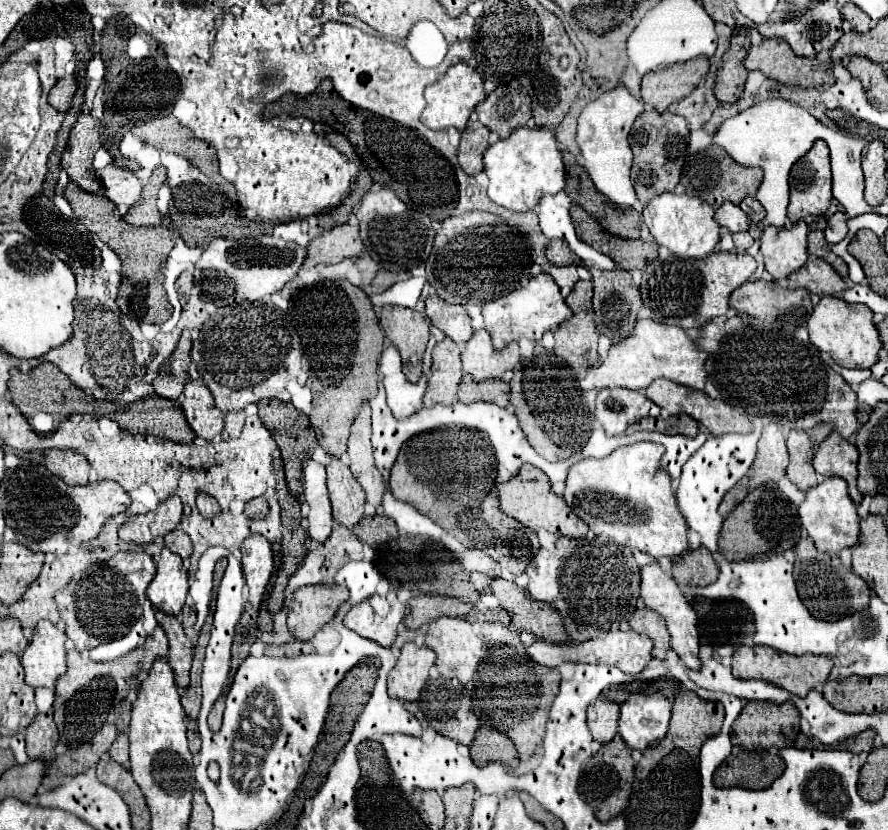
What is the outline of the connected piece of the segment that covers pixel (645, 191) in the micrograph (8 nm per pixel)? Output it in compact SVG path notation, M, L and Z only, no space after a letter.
M655 109L643 111L631 129L629 143L633 149L633 167L631 167L631 181L635 185L637 197L641 203L647 203L649 199L673 191L675 185L681 179L681 169L683 169L683 157L689 145L689 129L687 121L681 115L675 113L657 113Z

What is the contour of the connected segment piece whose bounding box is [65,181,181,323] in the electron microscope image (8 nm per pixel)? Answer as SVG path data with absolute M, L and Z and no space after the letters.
M73 181L67 183L65 187L65 197L75 213L75 217L89 229L93 231L105 245L109 245L117 257L121 259L121 289L119 289L119 297L117 297L117 305L119 309L137 321L145 321L145 323L163 323L171 317L173 307L167 301L165 289L163 289L163 279L161 279L161 267L171 251L171 247L175 245L175 239L181 237L177 227L165 219L159 227L135 227L129 225L121 219L119 211L115 205L111 205L111 201L107 201L107 197L97 195L97 193L87 193L83 189L79 189Z

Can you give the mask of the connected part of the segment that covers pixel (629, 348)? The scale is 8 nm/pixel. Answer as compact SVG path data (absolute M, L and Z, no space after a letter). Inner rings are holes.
M637 319L633 333L625 337L621 343L611 345L607 359L603 359L603 363L597 369L589 367L585 379L587 379L587 385L591 387L595 385L603 389L617 387L617 379L627 389L647 389L651 381L665 377L669 381L675 381L691 389L703 389L705 375L707 375L703 369L705 359L707 359L707 353L699 351L693 339L689 339L681 327L663 325L653 319ZM635 331L639 331L639 349L635 349Z

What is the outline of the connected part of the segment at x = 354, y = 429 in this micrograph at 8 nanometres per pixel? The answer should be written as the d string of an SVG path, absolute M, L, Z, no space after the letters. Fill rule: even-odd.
M363 401L361 411L357 413L351 425L347 455L349 455L349 469L365 491L365 501L377 507L385 491L385 481L373 463L373 453L369 443L369 403L367 401Z

